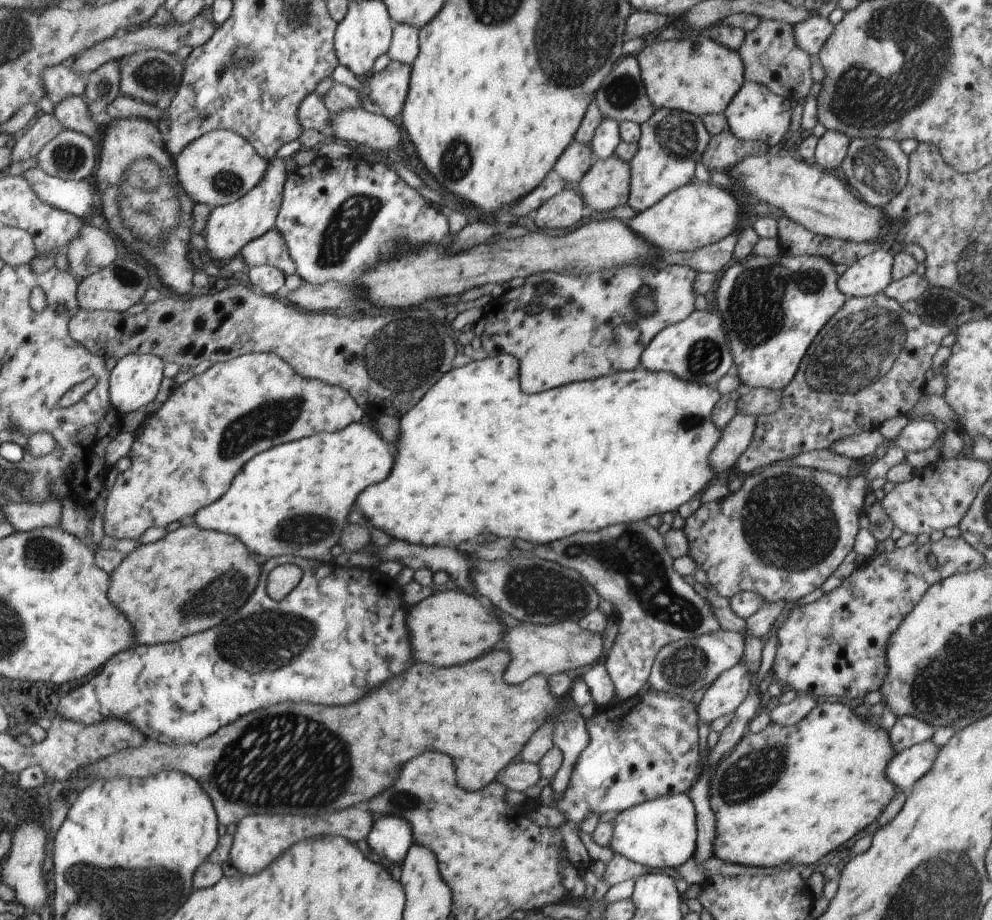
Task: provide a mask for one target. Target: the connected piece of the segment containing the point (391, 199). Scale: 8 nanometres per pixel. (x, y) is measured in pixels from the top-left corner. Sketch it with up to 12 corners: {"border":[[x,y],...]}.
{"border":[[358,153],[290,163],[296,275],[351,285],[446,216]]}

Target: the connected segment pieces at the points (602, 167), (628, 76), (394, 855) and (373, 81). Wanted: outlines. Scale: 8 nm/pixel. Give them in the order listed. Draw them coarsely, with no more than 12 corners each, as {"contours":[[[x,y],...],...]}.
{"contours":[[[615,154],[576,184],[587,212],[627,204],[630,166]],[[636,56],[595,93],[604,118],[638,125],[653,116]],[[380,816],[368,834],[370,848],[400,864],[412,830],[400,816]],[[391,61],[367,83],[369,98],[392,121],[402,113],[411,66]]]}

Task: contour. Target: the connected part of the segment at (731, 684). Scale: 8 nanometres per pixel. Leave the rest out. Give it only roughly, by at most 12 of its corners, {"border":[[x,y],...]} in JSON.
{"border":[[743,660],[724,672],[697,704],[712,721],[735,712],[752,677]]}

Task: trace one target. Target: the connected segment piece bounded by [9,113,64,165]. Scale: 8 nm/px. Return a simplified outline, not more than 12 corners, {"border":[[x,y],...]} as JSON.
{"border":[[55,116],[38,120],[11,149],[9,164],[38,154],[64,128]]}

